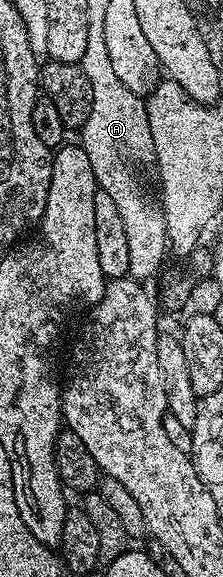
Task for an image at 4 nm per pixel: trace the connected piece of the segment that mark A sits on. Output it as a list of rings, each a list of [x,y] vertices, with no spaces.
[[[106,37],[102,38],[98,57],[90,57],[90,61],[81,61],[80,64],[85,77],[92,83],[92,111],[81,127],[80,144],[91,160],[92,173],[96,176],[99,189],[107,191],[119,208],[128,238],[128,275],[142,283],[159,271],[170,251],[164,214],[155,202],[150,201],[131,162],[136,155],[142,155],[145,151],[147,154],[151,146],[152,133],[146,101],[117,78]]]

